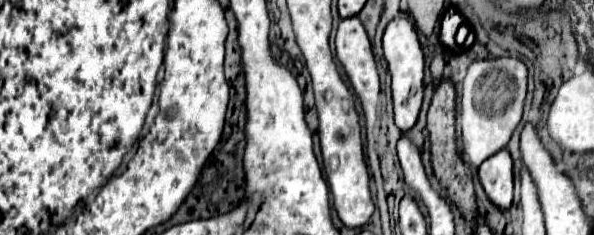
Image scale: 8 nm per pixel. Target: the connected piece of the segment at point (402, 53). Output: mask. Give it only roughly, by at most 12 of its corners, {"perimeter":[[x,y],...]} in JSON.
{"perimeter":[[392,20],[382,36],[394,122],[414,128],[424,96],[424,54],[414,26]]}

